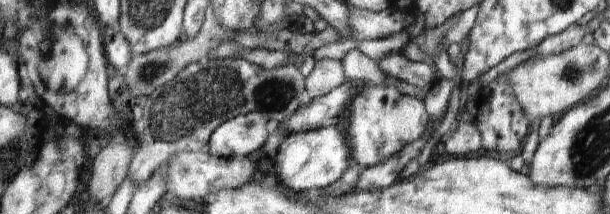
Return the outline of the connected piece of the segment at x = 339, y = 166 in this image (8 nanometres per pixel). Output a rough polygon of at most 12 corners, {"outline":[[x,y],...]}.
{"outline":[[338,126],[289,133],[273,159],[294,195],[327,188],[348,168]]}

